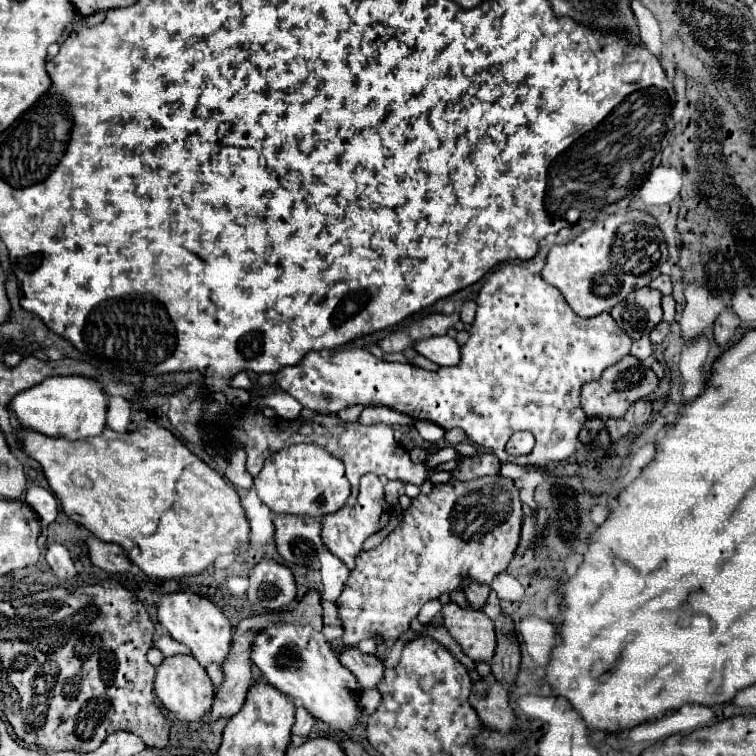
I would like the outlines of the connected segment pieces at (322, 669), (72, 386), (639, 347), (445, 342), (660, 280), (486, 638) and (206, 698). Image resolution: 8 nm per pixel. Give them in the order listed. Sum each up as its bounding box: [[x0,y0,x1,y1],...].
[[252,625,360,735],[8,377,106,439],[630,337,652,361],[414,335,460,367],[650,275,672,295],[442,603,494,661],[154,655,214,723]]

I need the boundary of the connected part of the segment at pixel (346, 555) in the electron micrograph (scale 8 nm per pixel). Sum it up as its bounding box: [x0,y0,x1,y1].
[322,473,386,569]

